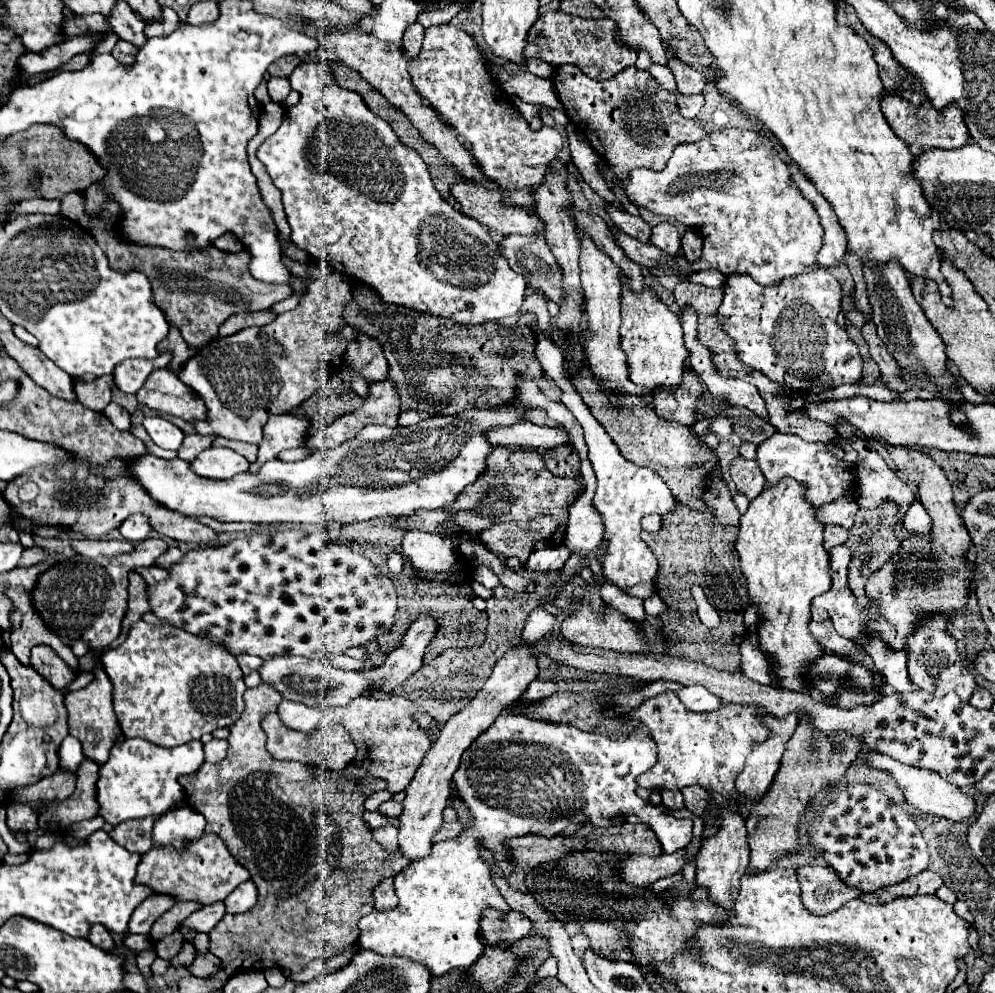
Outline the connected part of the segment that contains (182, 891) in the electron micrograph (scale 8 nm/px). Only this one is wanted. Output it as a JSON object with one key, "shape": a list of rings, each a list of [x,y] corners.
{"shape":[[[202,834],[202,838],[192,842],[184,854],[178,854],[178,850],[172,848],[146,852],[138,866],[138,878],[140,882],[148,882],[156,894],[174,894],[178,900],[198,900],[206,906],[224,900],[238,884],[250,880],[250,874],[244,866],[234,862],[220,838]]]}

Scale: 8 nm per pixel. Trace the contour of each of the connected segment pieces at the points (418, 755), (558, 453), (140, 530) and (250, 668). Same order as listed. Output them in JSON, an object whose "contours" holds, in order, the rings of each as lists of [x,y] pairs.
{"contours":[[[[358,696],[350,700],[342,708],[320,708],[320,706],[306,706],[302,702],[290,702],[282,700],[278,704],[278,716],[280,720],[292,728],[308,734],[308,738],[320,728],[320,724],[326,722],[338,722],[346,728],[346,732],[352,736],[352,742],[356,744],[356,756],[352,764],[360,770],[364,770],[368,776],[362,780],[356,780],[356,786],[362,788],[360,782],[372,784],[376,780],[384,780],[388,784],[388,792],[400,792],[408,786],[408,782],[414,778],[414,772],[418,770],[422,758],[430,750],[430,740],[426,732],[412,720],[414,714],[422,712],[422,708],[406,700],[402,696]]],[[[560,446],[556,450],[550,450],[546,454],[546,464],[550,466],[548,470],[560,474],[560,476],[572,476],[572,468],[568,464],[568,454],[576,454],[574,448],[570,446]]],[[[132,514],[128,516],[122,526],[120,526],[120,534],[128,540],[134,540],[134,542],[140,542],[144,540],[148,534],[150,534],[150,522],[148,522],[148,516],[144,514]]],[[[248,654],[238,655],[236,660],[238,661],[244,676],[248,676],[251,672],[257,671],[263,663],[263,660],[260,657]]]]}

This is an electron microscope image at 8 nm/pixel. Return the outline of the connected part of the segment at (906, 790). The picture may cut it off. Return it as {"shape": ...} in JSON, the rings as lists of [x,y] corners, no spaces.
{"shape":[[[868,752],[868,768],[874,770],[882,770],[886,774],[890,774],[894,778],[894,782],[898,784],[898,788],[904,794],[906,804],[910,804],[912,808],[924,812],[924,814],[932,814],[932,816],[944,816],[950,820],[966,820],[974,814],[974,800],[964,794],[962,790],[958,790],[956,786],[952,786],[950,782],[946,782],[944,778],[940,778],[936,772],[932,770],[924,770],[924,768],[914,768],[914,766],[906,766],[900,764],[884,754],[876,754],[876,752]]]}

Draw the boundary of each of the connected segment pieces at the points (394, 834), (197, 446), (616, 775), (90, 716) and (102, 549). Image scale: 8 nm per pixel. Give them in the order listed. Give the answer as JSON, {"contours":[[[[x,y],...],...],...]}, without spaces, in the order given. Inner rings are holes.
{"contours":[[[[392,820],[388,826],[382,826],[380,830],[372,830],[374,838],[382,844],[386,852],[392,852],[398,848],[398,824]]],[[[190,434],[184,438],[182,446],[180,446],[180,452],[178,452],[178,458],[186,460],[186,462],[192,462],[192,458],[196,458],[204,448],[212,446],[214,442],[214,434],[210,436],[200,436],[200,434]]],[[[500,714],[494,724],[484,730],[468,748],[466,752],[462,754],[462,762],[460,762],[460,768],[456,770],[454,774],[454,786],[456,786],[456,794],[460,800],[464,800],[466,808],[470,810],[472,814],[472,822],[456,836],[450,840],[433,843],[432,854],[420,862],[412,862],[408,864],[394,880],[394,888],[396,888],[396,894],[398,894],[398,906],[390,912],[370,912],[368,916],[364,916],[360,920],[360,926],[362,926],[362,948],[366,950],[374,950],[376,954],[382,954],[382,956],[402,956],[402,958],[410,958],[414,962],[420,962],[424,964],[432,976],[442,976],[446,972],[452,972],[452,970],[460,970],[460,968],[466,968],[468,964],[474,964],[476,958],[482,954],[484,950],[484,942],[482,942],[482,936],[480,936],[480,922],[484,918],[484,910],[486,908],[494,908],[502,914],[508,914],[508,910],[512,910],[504,896],[496,890],[496,884],[494,884],[494,878],[492,878],[492,866],[500,870],[500,874],[504,874],[504,878],[512,876],[516,872],[516,864],[512,862],[512,854],[510,854],[510,848],[506,846],[506,840],[510,838],[518,838],[518,836],[526,836],[526,834],[536,834],[536,836],[546,836],[546,838],[552,838],[556,834],[560,834],[568,824],[578,824],[578,822],[590,822],[594,826],[614,826],[614,824],[620,824],[620,822],[646,822],[646,824],[654,824],[656,820],[656,826],[650,826],[654,830],[654,834],[658,836],[660,844],[662,844],[662,850],[666,854],[670,852],[676,852],[680,848],[686,848],[690,842],[692,842],[692,820],[690,818],[684,818],[684,820],[678,820],[674,816],[668,816],[666,814],[666,808],[664,806],[652,806],[648,802],[644,802],[642,798],[636,796],[636,776],[650,770],[652,764],[656,762],[656,744],[650,740],[648,736],[648,730],[644,726],[640,726],[638,722],[632,722],[632,726],[636,728],[634,734],[630,734],[630,738],[618,738],[618,740],[610,740],[610,738],[604,738],[600,734],[592,734],[592,732],[582,732],[578,730],[576,726],[564,726],[564,724],[550,724],[550,722],[540,722],[540,720],[532,720],[532,718],[526,718],[526,716],[512,716],[512,714]],[[480,850],[488,850],[492,852],[492,864],[488,864],[482,856],[480,856]]],[[[98,666],[94,670],[94,682],[90,682],[82,690],[68,692],[64,696],[64,706],[68,710],[70,734],[82,742],[82,750],[84,750],[86,758],[92,758],[96,764],[102,766],[108,760],[110,748],[122,736],[120,726],[114,716],[114,708],[112,708],[112,682],[108,682],[108,674],[104,674],[102,666]]],[[[84,538],[84,540],[70,540],[70,544],[82,556],[114,556],[116,554],[128,553],[128,550],[132,550],[132,544],[119,540],[90,540]]]]}

